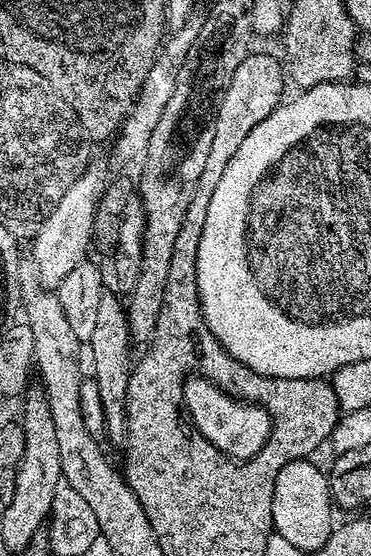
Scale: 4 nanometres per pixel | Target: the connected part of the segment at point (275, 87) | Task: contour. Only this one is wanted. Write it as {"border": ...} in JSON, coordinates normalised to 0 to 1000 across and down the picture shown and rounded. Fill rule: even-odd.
{"border":[[[674,97],[642,119],[636,128],[636,142],[620,147],[620,155],[609,155],[609,162],[593,174],[593,189],[588,191],[588,212],[577,219],[577,255],[566,255],[566,277],[555,277],[555,299],[544,304],[544,315],[534,318],[534,335],[523,335],[523,356],[512,356],[512,371],[501,376],[501,385],[491,392],[491,408],[480,412],[480,428],[469,428],[469,457],[458,464],[458,487],[447,498],[447,529],[437,529],[437,558],[426,558],[426,586],[415,586],[415,601],[410,610],[399,613],[385,628],[388,642],[364,649],[356,671],[350,673],[350,687],[345,689],[345,714],[340,716],[340,730],[345,732],[345,766],[340,772],[340,793],[345,791],[345,808],[334,813],[334,842],[329,835],[329,854],[345,865],[350,881],[367,885],[367,892],[399,892],[399,906],[464,906],[464,921],[507,921],[507,906],[615,906],[615,921],[636,921],[636,935],[658,935],[658,921],[679,921],[679,935],[658,935],[658,950],[679,950],[679,964],[714,964],[728,968],[739,962],[733,946],[733,905],[739,903],[739,867],[749,860],[749,845],[760,845],[760,838],[771,838],[795,827],[827,827],[863,804],[876,804],[879,793],[892,786],[895,775],[906,761],[916,757],[919,737],[911,730],[911,716],[900,709],[892,689],[881,682],[865,680],[739,680],[717,673],[695,673],[695,665],[674,665],[674,658],[663,658],[652,651],[642,651],[642,644],[620,638],[606,626],[588,615],[588,608],[577,608],[577,601],[566,594],[566,586],[555,586],[555,572],[544,565],[544,550],[539,549],[539,531],[528,520],[528,451],[534,450],[534,435],[544,428],[544,406],[555,399],[555,378],[566,371],[566,349],[577,349],[577,335],[588,335],[588,320],[598,320],[598,306],[609,306],[609,291],[620,291],[620,284],[631,284],[631,277],[642,270],[642,263],[652,263],[663,241],[674,241],[674,234],[685,234],[685,227],[695,227],[695,219],[706,219],[717,212],[728,212],[728,205],[744,196],[768,178],[765,151],[771,153],[771,129],[755,115],[733,101],[690,101]],[[507,662],[528,662],[526,665],[550,682],[571,685],[609,709],[633,712],[639,719],[666,719],[671,727],[690,727],[701,734],[717,736],[733,754],[733,779],[728,788],[706,802],[706,809],[695,809],[695,817],[685,817],[671,827],[655,831],[631,831],[609,817],[598,817],[598,809],[588,809],[571,800],[553,784],[531,770],[520,770],[515,761],[493,759],[485,763],[485,748],[491,755],[491,736],[496,734],[496,685],[509,674]]]}

